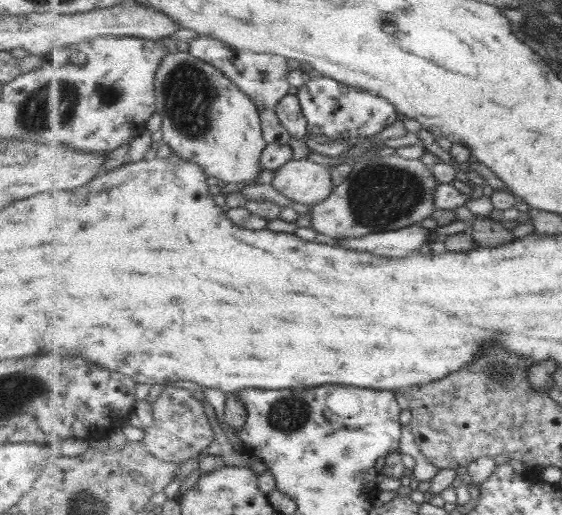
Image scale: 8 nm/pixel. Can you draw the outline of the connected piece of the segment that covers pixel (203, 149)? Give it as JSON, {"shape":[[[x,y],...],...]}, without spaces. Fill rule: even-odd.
{"shape":[[[178,51],[165,56],[155,77],[157,113],[162,118],[160,130],[163,132],[163,142],[169,145],[172,154],[178,155],[182,160],[202,164],[208,177],[214,176],[233,185],[240,182],[254,184],[264,169],[261,158],[267,140],[263,137],[259,108],[247,93],[214,64],[192,56],[189,51]]]}

